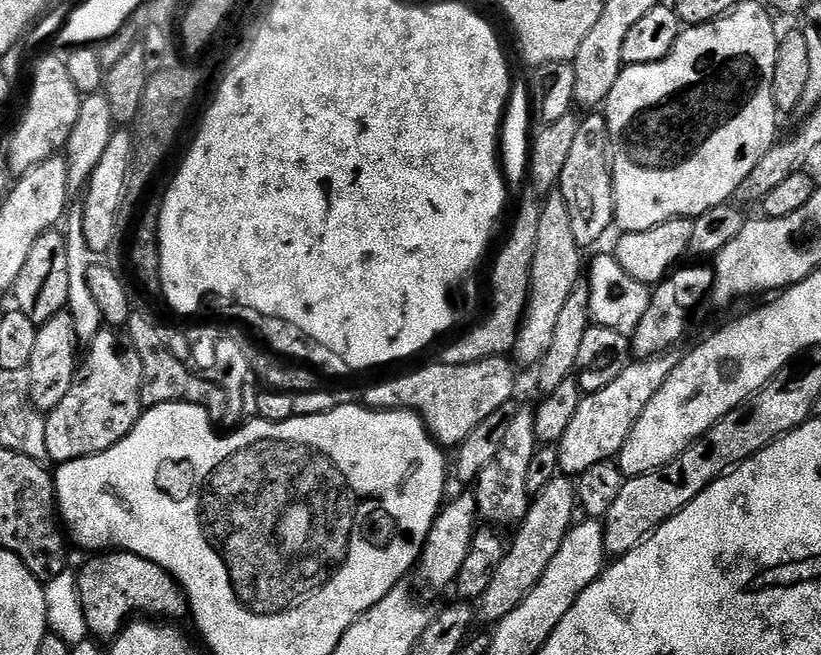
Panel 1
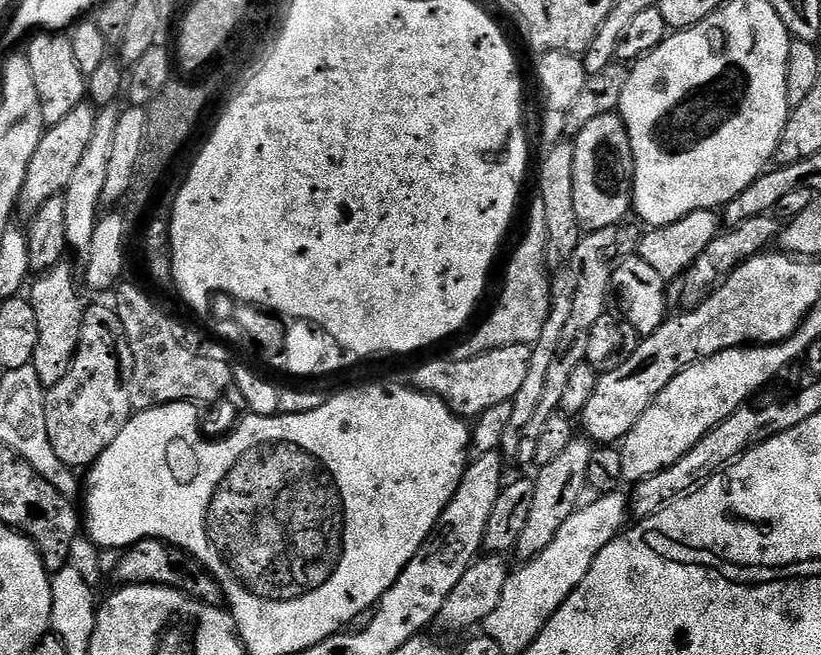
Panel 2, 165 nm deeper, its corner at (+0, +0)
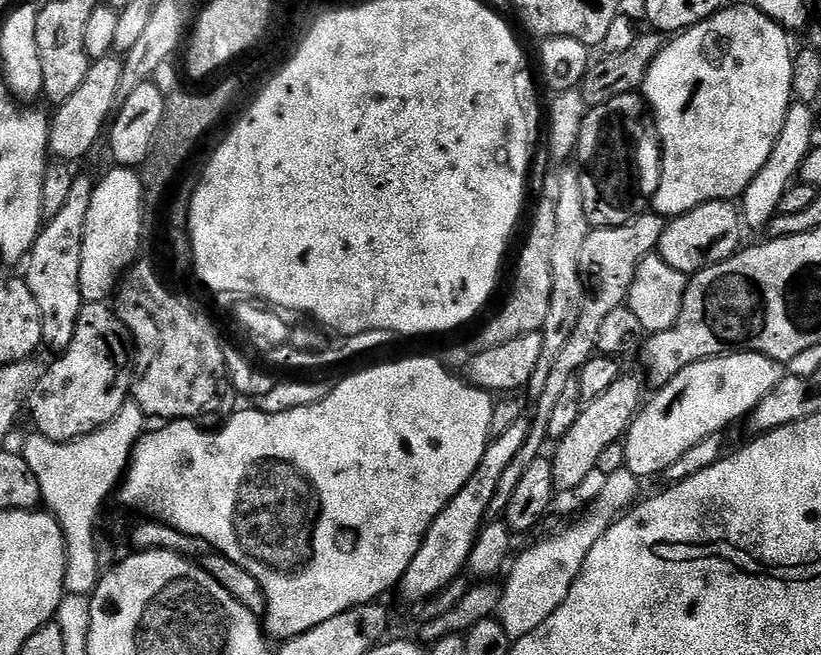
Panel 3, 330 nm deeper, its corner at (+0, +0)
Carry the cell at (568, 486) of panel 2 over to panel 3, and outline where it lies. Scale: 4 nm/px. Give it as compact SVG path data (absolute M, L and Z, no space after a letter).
M621 374L616 379L614 386L610 386L610 390L606 390L606 394L594 398L594 402L584 404L578 414L578 422L574 422L574 426L566 434L566 438L562 438L555 445L556 453L551 453L552 469L554 470L554 486L557 493L572 492L575 488L580 488L588 480L588 475L593 475L598 466L598 458L602 454L602 450L606 450L606 446L621 443L625 439L626 433L632 427L633 419L642 407L642 399L640 400L640 384L634 377L628 374Z

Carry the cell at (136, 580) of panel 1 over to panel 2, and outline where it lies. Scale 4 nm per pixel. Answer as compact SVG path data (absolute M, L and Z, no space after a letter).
M141 540L135 550L125 551L121 556L124 557L116 568L116 576L121 585L157 584L163 588L176 588L191 600L206 606L225 607L224 591L220 583L189 552L183 552L173 544L166 544L163 540Z

